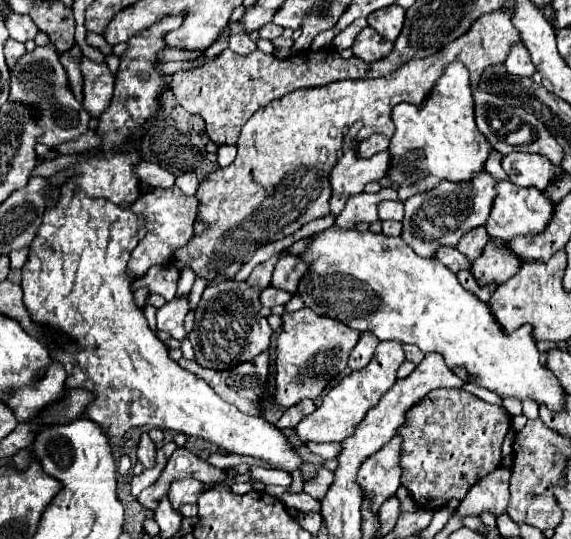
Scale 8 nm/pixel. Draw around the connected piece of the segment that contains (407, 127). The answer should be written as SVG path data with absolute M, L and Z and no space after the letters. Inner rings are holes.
M452 62L444 76L438 78L430 98L424 106L398 104L392 110L392 120L396 124L394 136L390 140L390 170L386 178L398 184L398 200L406 202L414 194L428 192L440 182L470 182L474 174L482 172L492 146L476 128L474 122L474 100L468 82L468 70L460 62Z

